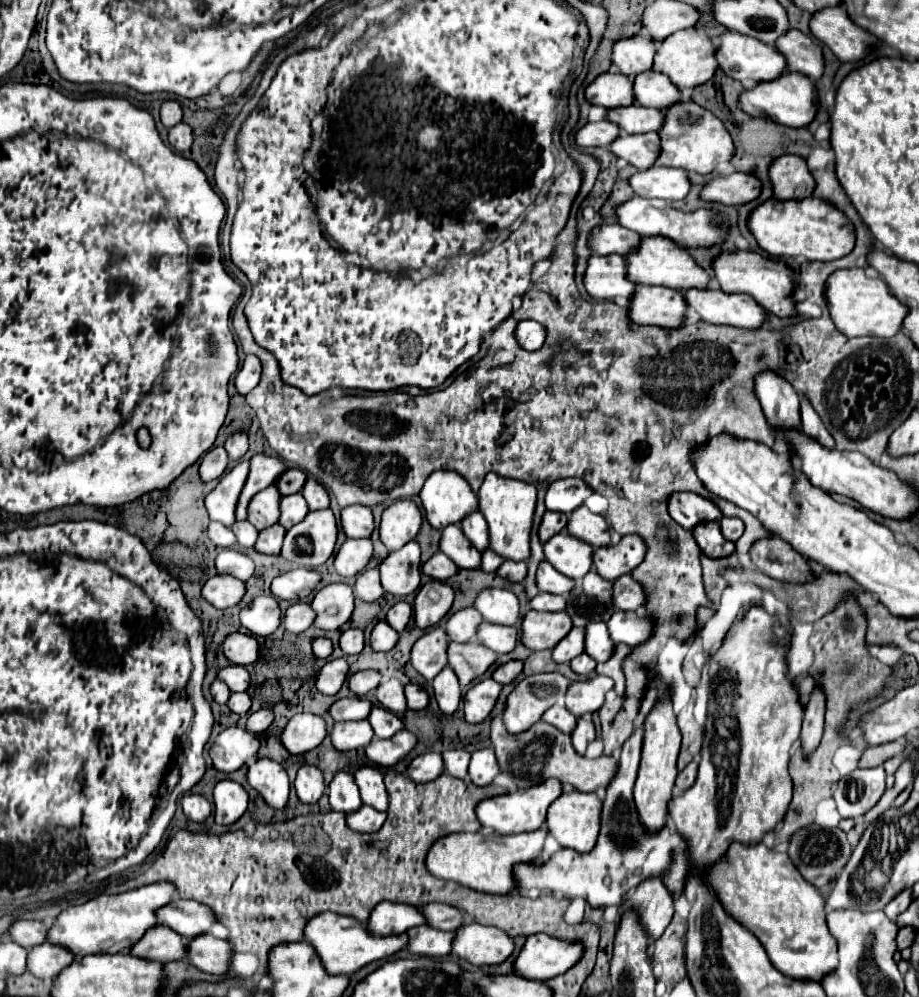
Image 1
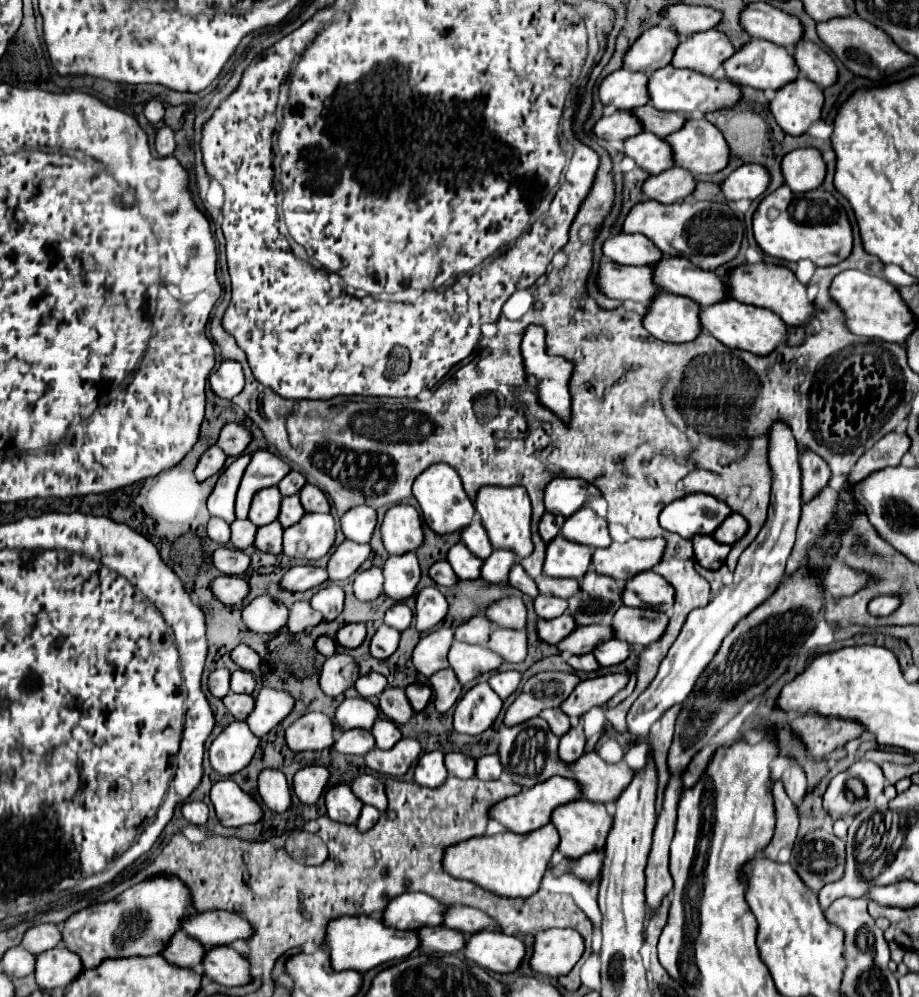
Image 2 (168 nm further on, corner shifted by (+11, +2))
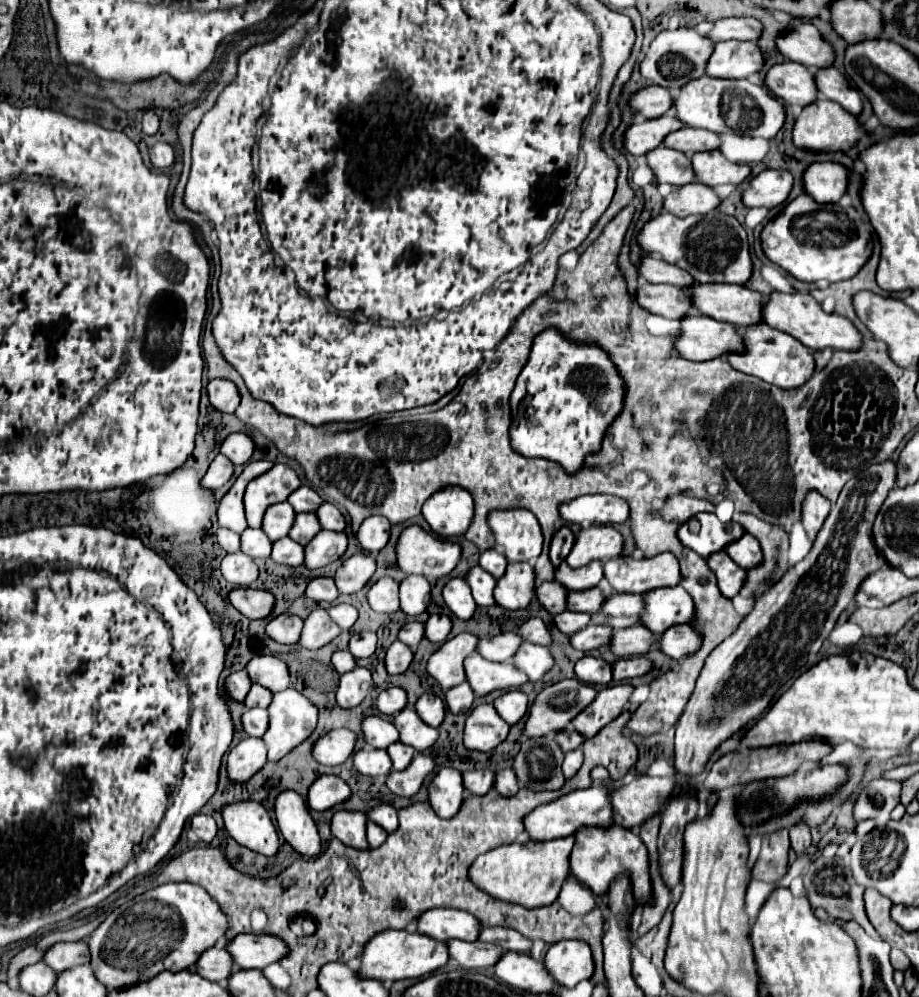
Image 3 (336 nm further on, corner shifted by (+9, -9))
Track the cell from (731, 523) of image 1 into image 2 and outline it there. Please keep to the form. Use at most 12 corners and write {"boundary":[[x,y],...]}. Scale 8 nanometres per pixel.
{"boundary":[[732,514],[714,530],[722,544],[734,544],[744,536],[748,522]]}

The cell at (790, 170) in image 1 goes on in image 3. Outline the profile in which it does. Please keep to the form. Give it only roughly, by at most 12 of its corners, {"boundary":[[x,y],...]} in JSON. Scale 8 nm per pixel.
{"boundary":[[812,163],[806,193],[818,203],[838,203],[848,189],[840,163]]}

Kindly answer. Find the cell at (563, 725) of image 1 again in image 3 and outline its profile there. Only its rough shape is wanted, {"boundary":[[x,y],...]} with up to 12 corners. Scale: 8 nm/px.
{"boundary":[[574,727],[568,731],[560,731],[556,735],[558,745],[562,751],[578,749],[584,743]]}

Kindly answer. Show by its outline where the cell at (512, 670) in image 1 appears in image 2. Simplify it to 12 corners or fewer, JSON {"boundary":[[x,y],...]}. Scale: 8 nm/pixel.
{"boundary":[[498,672],[488,684],[502,700],[518,688],[520,672]]}

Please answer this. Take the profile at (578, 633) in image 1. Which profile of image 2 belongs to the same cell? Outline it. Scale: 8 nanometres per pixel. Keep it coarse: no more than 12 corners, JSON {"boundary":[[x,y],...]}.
{"boundary":[[576,626],[560,644],[562,654],[586,654],[612,638],[608,626]]}

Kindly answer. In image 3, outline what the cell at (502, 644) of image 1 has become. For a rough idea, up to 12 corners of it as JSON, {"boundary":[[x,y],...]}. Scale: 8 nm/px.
{"boundary":[[522,643],[514,665],[540,681],[554,665],[548,647]]}

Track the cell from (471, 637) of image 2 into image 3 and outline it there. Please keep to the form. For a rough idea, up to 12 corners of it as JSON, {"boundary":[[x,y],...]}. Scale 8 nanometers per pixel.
{"boundary":[[516,631],[480,639],[488,661],[512,661],[524,639]]}

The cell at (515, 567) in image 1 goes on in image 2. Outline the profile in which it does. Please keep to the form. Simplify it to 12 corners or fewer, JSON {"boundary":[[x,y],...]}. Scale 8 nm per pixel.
{"boundary":[[514,564],[508,582],[528,596],[538,596],[536,582]]}

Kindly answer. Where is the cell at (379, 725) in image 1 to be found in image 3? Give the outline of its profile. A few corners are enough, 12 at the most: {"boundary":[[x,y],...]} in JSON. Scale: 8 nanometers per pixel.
{"boundary":[[400,743],[388,749],[396,771],[404,771],[414,759],[412,747]]}

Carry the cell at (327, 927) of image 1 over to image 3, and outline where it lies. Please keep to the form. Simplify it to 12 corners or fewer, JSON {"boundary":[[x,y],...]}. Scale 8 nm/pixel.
{"boundary":[[382,931],[364,947],[360,975],[420,979],[448,963],[448,943]]}

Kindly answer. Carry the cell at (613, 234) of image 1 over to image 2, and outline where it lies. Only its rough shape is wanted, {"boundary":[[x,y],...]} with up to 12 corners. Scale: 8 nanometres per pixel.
{"boundary":[[624,232],[602,252],[626,266],[652,266],[662,258],[646,236]]}

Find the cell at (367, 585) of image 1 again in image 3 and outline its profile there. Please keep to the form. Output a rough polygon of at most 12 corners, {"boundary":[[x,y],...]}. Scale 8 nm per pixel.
{"boundary":[[376,581],[368,603],[376,613],[400,609],[398,581]]}

